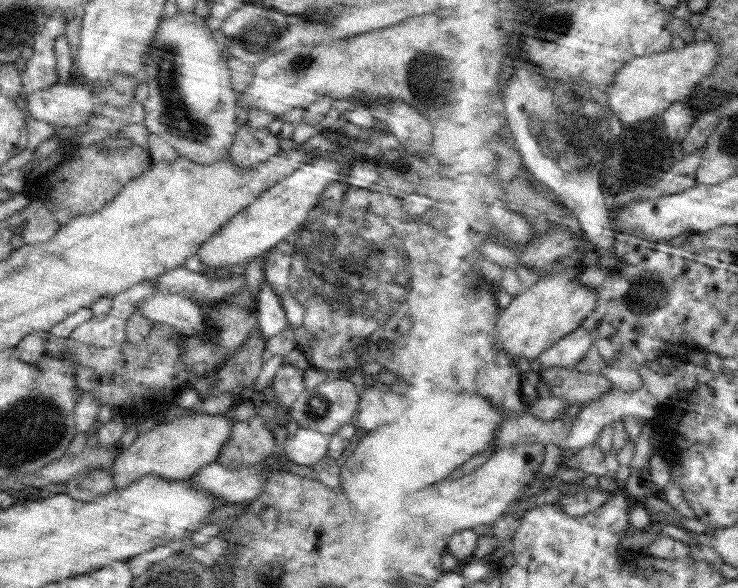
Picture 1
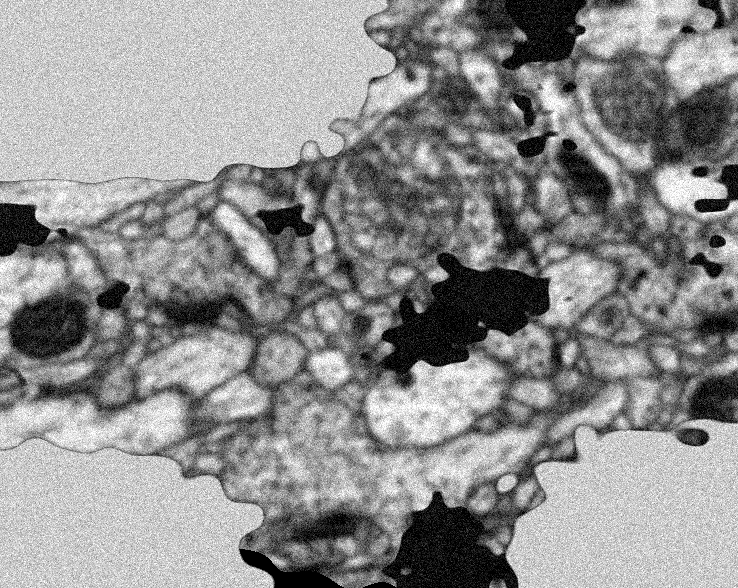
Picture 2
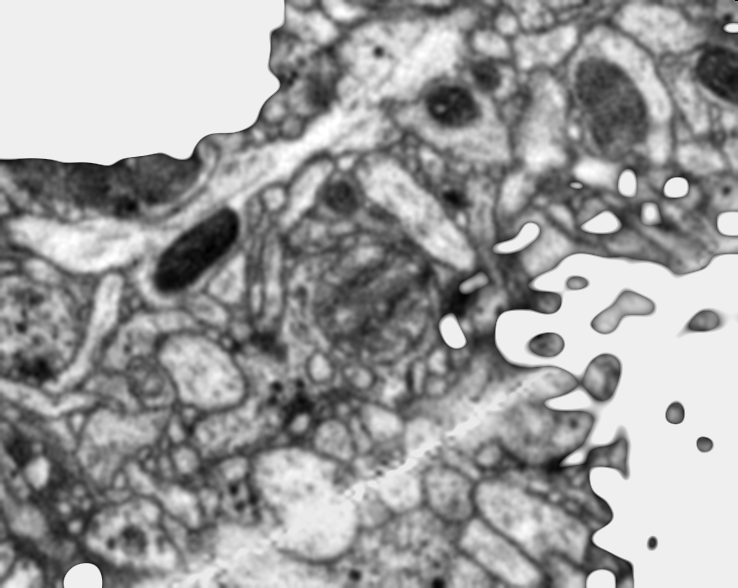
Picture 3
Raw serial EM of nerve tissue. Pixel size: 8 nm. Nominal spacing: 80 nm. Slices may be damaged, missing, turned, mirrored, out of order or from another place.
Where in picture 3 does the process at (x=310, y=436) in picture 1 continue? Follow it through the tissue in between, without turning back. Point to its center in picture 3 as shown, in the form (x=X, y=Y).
(x=398, y=492)

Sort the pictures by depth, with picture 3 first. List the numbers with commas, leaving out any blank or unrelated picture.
3, 2, 1

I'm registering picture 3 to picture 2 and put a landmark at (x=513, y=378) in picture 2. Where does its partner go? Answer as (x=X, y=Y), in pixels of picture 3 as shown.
(x=232, y=461)

